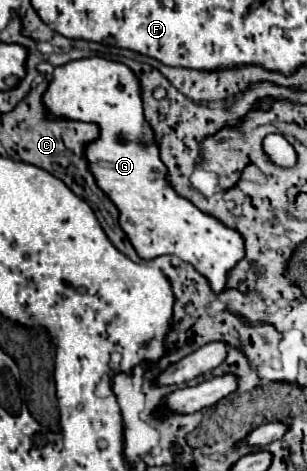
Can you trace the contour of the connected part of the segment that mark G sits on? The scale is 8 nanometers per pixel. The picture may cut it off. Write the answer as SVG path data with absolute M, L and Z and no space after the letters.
M102 57L76 59L76 61L70 61L70 63L54 69L54 77L52 77L50 87L42 101L44 101L50 117L66 117L66 119L74 119L74 121L90 121L90 123L100 125L100 137L88 145L86 157L88 157L90 171L94 173L98 187L120 209L120 225L126 231L128 239L132 241L136 253L142 259L154 259L154 257L168 255L168 253L178 255L184 261L188 261L192 267L196 267L196 271L200 275L204 275L208 279L214 293L222 293L228 283L228 273L246 255L244 239L236 229L226 227L214 215L200 211L188 199L180 197L174 191L174 187L168 183L166 165L160 161L158 143L154 141L152 127L148 125L148 121L144 117L140 81L136 81L136 73L132 73L132 69L128 69L128 65L124 65L124 63L108 61Z

